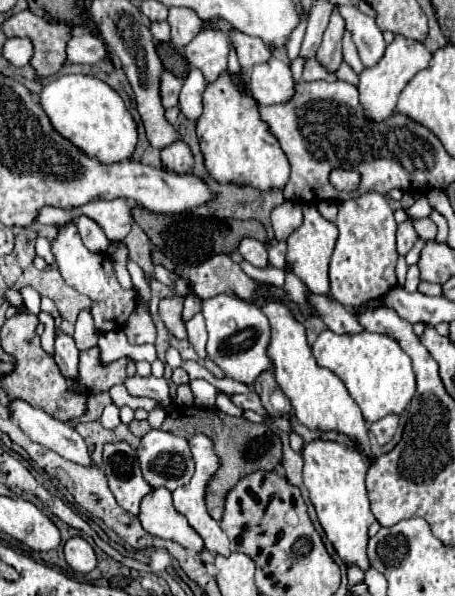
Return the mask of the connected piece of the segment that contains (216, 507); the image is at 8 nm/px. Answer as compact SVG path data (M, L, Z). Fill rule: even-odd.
M190 407L182 413L168 413L160 429L176 433L186 439L190 439L196 433L204 433L206 437L210 437L214 441L214 453L220 459L220 467L210 477L210 483L206 485L206 507L208 507L208 513L216 521L220 521L220 517L222 517L226 493L236 485L236 481L242 475L254 473L258 469L264 469L264 471L274 469L276 463L280 463L280 459L282 459L282 455L280 455L282 443L280 443L278 435L266 423L250 423L248 419L242 419L242 417L230 417L222 411L218 411L216 407L208 407L208 409Z

